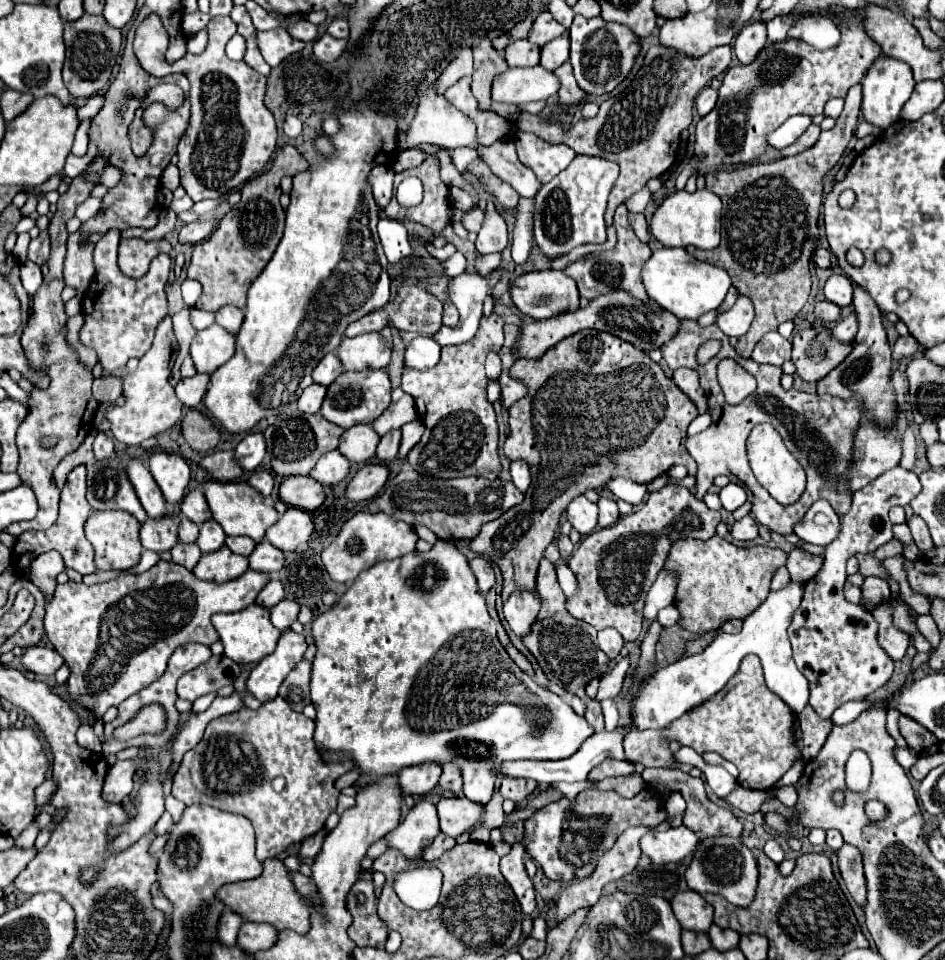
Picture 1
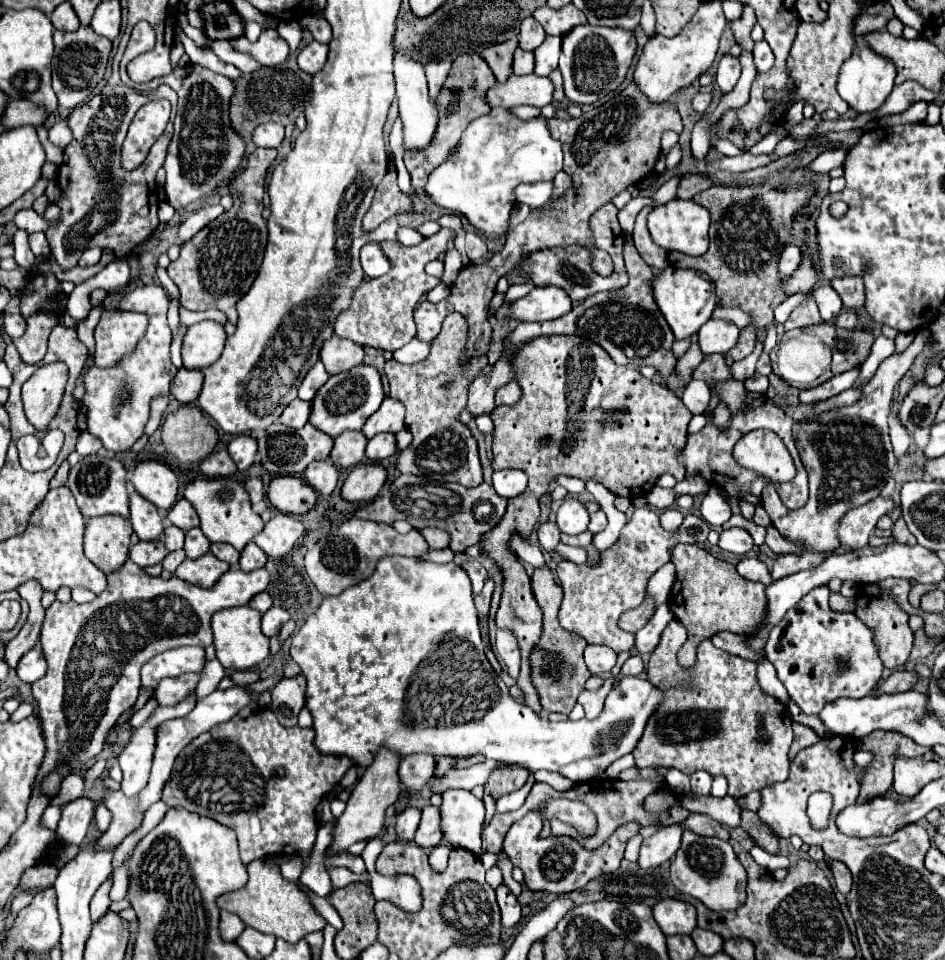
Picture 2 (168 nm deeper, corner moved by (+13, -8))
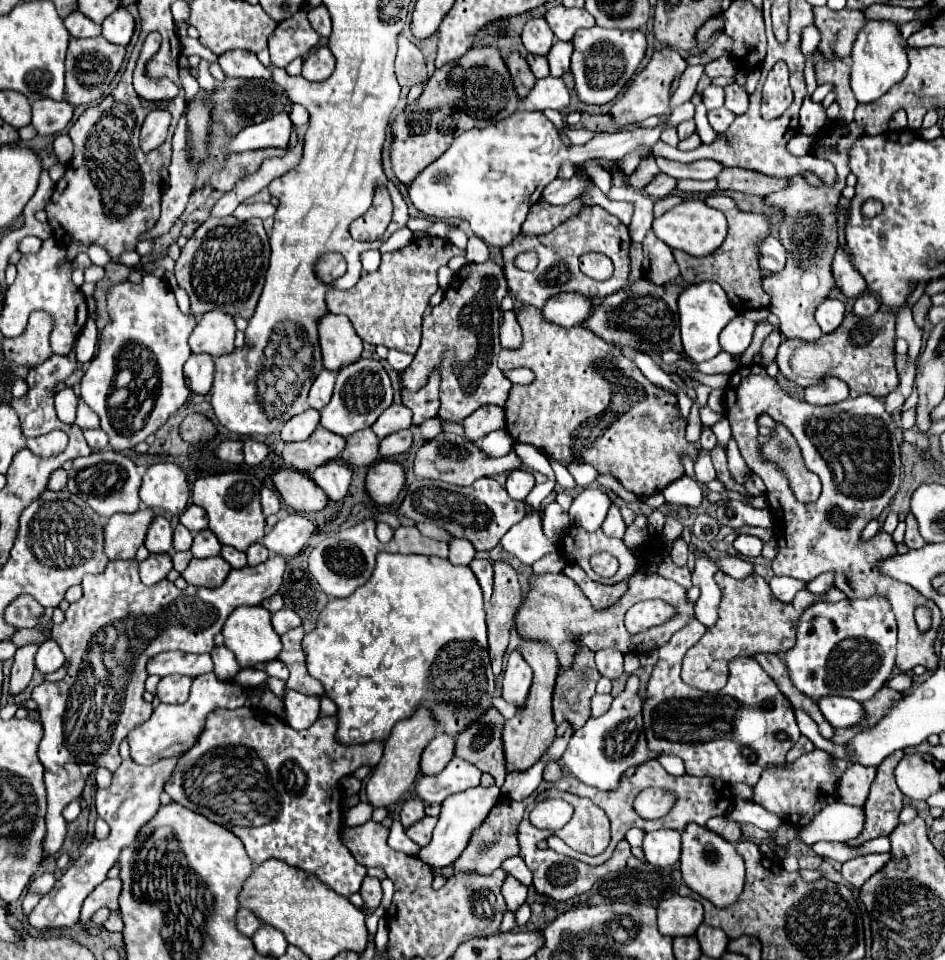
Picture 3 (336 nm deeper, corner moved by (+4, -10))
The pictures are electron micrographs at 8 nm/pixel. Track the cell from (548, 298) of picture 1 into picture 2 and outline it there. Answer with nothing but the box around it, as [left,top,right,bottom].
[497,286,571,322]

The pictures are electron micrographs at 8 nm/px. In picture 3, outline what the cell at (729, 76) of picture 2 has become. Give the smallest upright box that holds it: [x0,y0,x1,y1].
[724,82,748,116]

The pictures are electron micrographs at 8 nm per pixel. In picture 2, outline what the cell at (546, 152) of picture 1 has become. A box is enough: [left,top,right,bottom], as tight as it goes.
[423,108,563,240]

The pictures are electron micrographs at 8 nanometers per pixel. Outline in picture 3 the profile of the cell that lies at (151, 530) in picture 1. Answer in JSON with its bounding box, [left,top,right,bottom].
[138,554,172,586]

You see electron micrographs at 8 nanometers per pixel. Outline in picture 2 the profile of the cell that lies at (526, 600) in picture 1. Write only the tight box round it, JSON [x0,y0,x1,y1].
[495,630,521,678]

